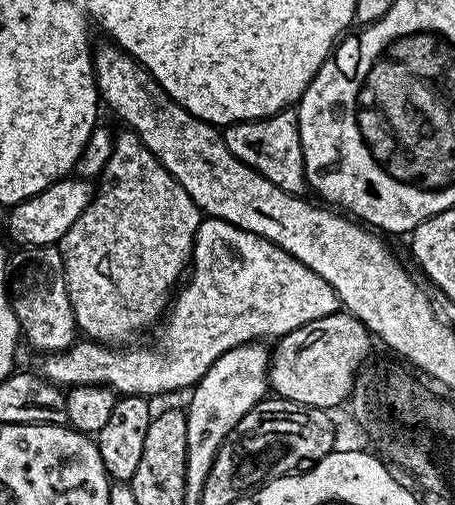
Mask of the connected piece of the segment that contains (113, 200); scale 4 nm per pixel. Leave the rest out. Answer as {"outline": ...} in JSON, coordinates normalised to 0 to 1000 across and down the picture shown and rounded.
{"outline":[[[270,255],[253,267],[253,293],[240,311],[240,327],[231,327],[218,366],[187,422],[160,438],[127,491],[138,503],[138,547],[147,550],[167,650],[180,661],[185,655],[193,673],[253,683],[259,671],[279,671],[360,630],[371,608],[371,586],[387,574],[420,521],[442,420],[415,382],[407,382],[402,368],[286,255]]]}

